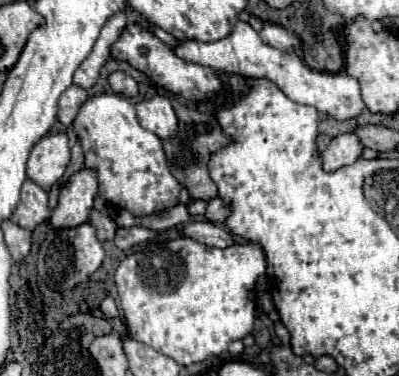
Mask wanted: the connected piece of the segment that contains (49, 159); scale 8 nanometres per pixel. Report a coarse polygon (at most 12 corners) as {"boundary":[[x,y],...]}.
{"boundary":[[65,133],[45,135],[27,161],[27,177],[49,191],[69,163]]}

